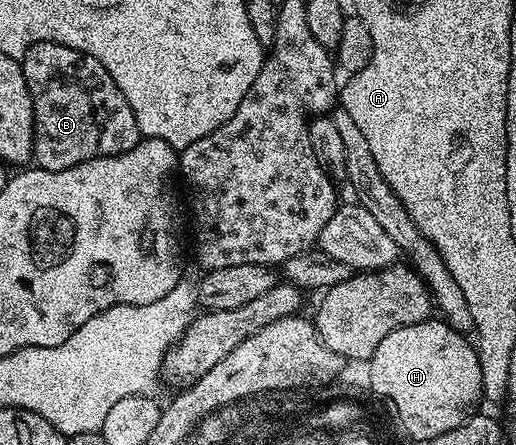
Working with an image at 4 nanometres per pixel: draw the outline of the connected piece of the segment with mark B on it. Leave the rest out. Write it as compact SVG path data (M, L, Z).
M41 41L20 58L34 108L33 164L39 169L64 171L93 157L111 157L136 147L140 134L128 99L112 75L92 55Z

